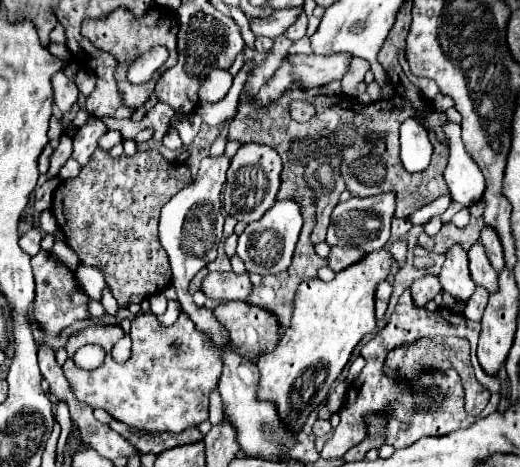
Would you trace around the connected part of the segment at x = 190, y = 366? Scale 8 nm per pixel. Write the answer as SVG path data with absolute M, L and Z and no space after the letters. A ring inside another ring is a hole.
M184 312L172 326L162 326L154 314L138 314L128 332L120 324L90 326L70 336L66 352L68 360L62 368L74 396L92 408L106 410L130 428L146 432L178 434L208 420L208 394L222 374L222 354L194 328L194 322ZM126 334L132 338L132 356L124 364L116 364L110 350ZM84 344L98 344L106 350L106 358L96 370L82 370L74 364L74 354Z

